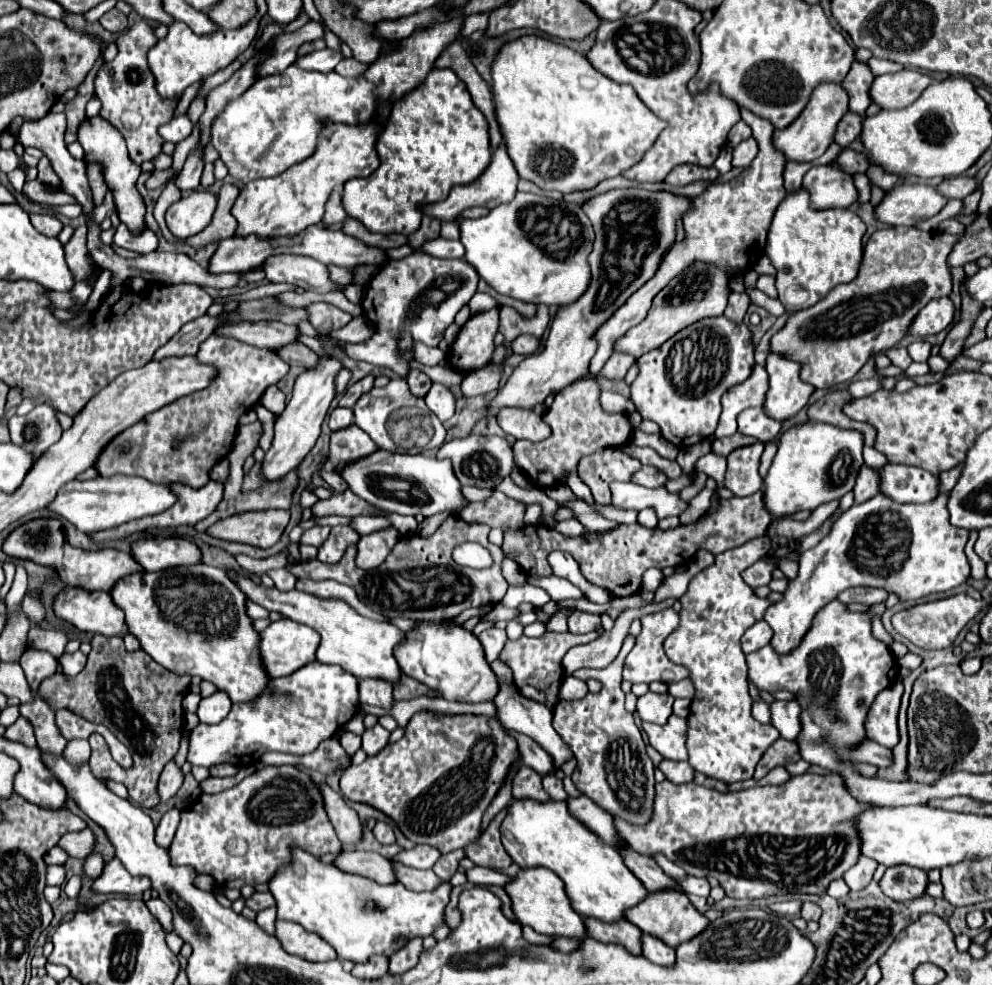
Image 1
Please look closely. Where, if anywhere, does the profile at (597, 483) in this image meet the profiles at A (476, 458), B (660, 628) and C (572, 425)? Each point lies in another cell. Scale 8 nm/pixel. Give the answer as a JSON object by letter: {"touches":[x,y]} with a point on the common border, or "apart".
{"A":"apart","B":"apart","C":{"touches":[592,453]}}

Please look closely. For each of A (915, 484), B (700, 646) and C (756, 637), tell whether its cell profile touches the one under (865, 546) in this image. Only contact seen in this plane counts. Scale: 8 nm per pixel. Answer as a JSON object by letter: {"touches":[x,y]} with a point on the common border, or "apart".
{"A":{"touches":[908,502]},"B":{"touches":[766,609]},"C":{"touches":[769,627]}}

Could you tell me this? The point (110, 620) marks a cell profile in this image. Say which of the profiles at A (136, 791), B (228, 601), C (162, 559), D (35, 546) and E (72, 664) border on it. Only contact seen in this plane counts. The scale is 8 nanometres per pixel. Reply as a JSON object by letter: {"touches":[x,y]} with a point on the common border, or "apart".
{"A":{"touches":[107,636]},"B":{"touches":[122,610]},"C":"apart","D":{"touches":[89,591]},"E":"apart"}

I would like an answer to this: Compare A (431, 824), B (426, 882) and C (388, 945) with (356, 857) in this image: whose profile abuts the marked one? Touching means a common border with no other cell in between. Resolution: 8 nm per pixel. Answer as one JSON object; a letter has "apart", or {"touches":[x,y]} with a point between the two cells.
{"A":"apart","B":{"touches":[393,871]},"C":{"touches":[362,876]}}

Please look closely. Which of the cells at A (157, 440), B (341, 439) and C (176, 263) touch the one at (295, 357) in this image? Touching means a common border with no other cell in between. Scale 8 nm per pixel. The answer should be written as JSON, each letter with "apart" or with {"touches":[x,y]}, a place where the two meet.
{"A":{"touches":[282,359]},"B":"apart","C":"apart"}

